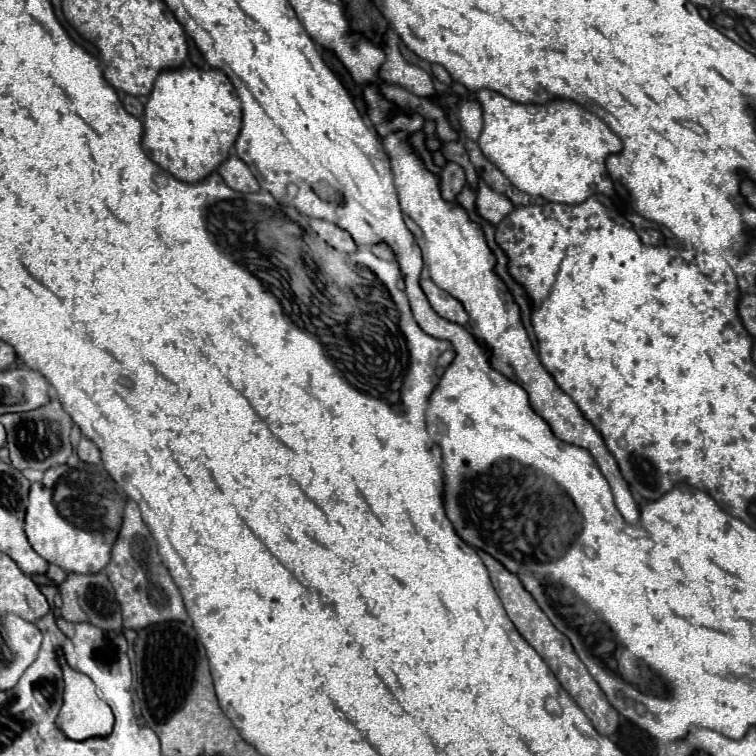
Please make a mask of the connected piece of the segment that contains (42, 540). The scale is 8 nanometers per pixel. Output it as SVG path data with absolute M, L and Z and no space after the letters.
M80 462L76 470L68 464L52 466L44 472L40 482L30 486L24 532L30 546L46 562L56 564L66 572L94 574L110 562L110 550L122 524L124 504L126 494L102 466L86 462Z

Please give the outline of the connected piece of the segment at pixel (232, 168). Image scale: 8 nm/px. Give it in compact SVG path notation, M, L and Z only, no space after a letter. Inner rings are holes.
M230 156L220 168L218 174L224 178L224 182L236 190L236 192L258 192L260 186L254 178L254 174L250 172L250 168L238 158L238 156Z

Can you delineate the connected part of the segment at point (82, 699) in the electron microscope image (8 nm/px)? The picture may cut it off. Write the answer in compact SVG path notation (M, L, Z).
M62 648L56 650L56 658L58 658L58 664L62 668L62 678L64 678L64 694L62 694L64 702L62 702L62 708L60 708L58 718L56 718L60 734L68 740L74 740L74 742L110 736L112 728L114 728L114 714L112 714L112 708L102 698L98 698L96 684L90 680L90 676L68 666Z

